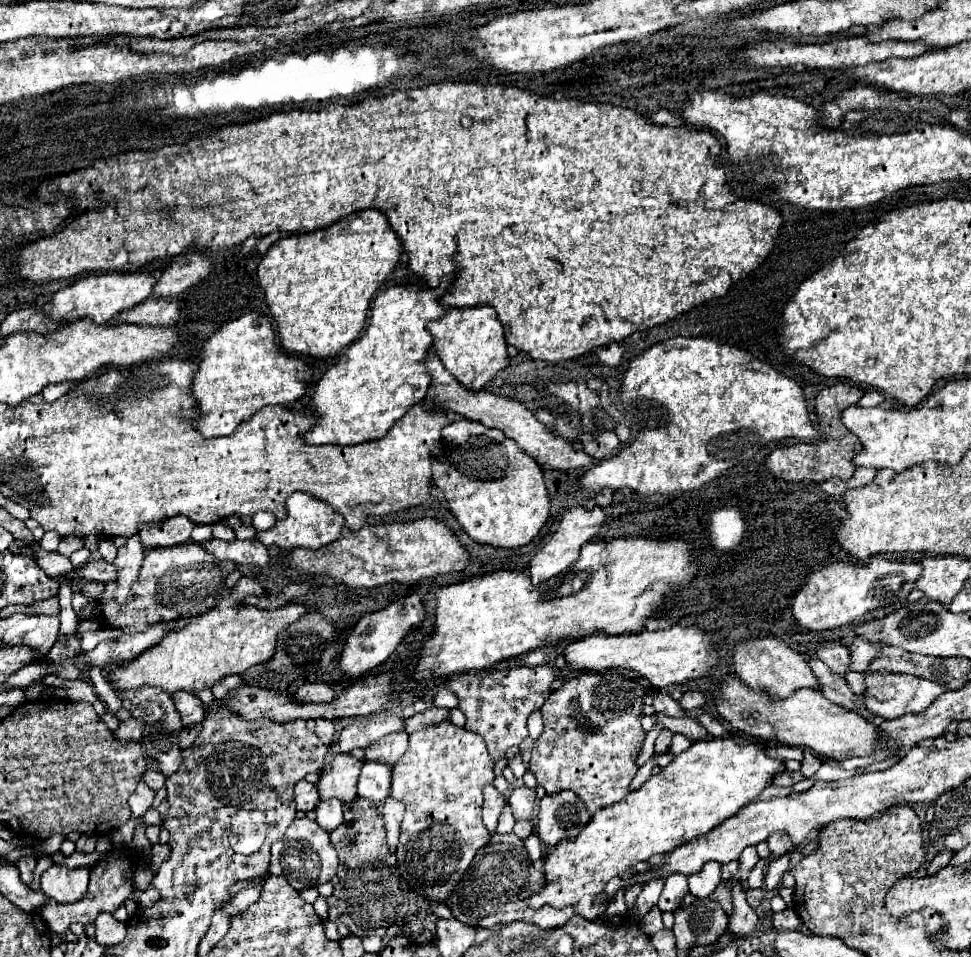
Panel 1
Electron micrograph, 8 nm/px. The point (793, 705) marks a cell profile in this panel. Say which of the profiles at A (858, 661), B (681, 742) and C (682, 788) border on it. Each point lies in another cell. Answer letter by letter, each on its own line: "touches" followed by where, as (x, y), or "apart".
A: apart
B: apart
C: touches (753, 738)

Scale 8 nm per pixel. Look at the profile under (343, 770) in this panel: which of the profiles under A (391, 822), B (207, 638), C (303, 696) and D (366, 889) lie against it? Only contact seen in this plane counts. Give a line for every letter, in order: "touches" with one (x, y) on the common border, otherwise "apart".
A: apart
B: apart
C: apart
D: touches (351, 801)

